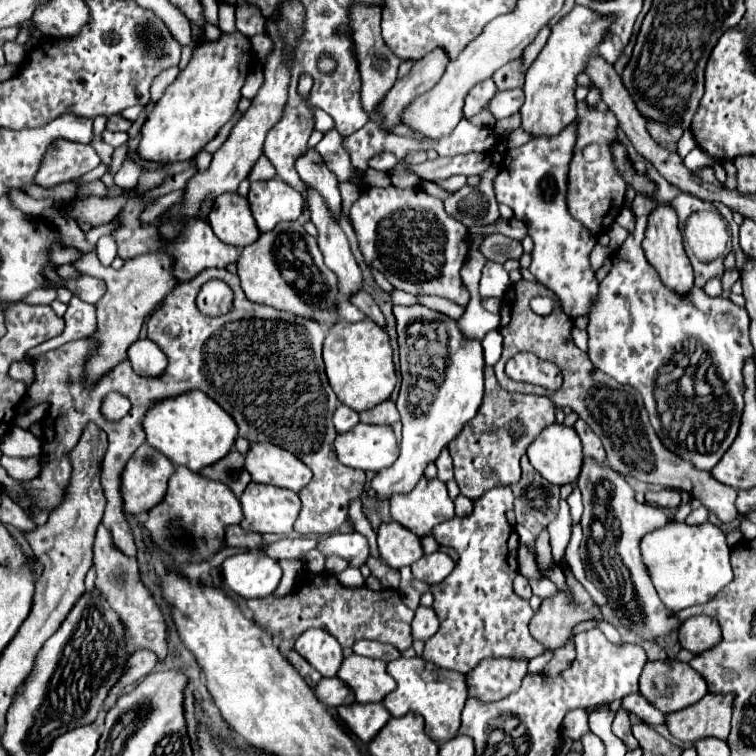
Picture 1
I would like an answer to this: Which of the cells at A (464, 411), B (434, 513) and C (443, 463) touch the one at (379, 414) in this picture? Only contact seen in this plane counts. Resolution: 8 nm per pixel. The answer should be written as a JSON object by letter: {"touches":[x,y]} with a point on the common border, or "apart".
{"A":{"touches":[398,412]},"B":"apart","C":"apart"}

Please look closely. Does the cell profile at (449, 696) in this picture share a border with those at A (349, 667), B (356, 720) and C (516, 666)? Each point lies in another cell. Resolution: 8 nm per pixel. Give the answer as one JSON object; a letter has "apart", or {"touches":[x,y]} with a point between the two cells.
{"A":{"touches":[394,681]},"B":{"touches":[386,708]},"C":{"touches":[467,685]}}

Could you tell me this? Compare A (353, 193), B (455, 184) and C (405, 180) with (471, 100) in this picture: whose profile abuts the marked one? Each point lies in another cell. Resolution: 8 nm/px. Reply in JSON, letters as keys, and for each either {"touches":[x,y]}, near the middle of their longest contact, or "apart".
{"A":"apart","B":"apart","C":"apart"}

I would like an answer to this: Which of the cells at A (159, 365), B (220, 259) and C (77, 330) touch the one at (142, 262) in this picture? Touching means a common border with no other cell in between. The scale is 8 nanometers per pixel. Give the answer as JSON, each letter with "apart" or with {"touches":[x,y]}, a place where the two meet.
{"A":{"touches":[128,347]},"B":{"touches":[173,265]},"C":{"touches":[96,321]}}

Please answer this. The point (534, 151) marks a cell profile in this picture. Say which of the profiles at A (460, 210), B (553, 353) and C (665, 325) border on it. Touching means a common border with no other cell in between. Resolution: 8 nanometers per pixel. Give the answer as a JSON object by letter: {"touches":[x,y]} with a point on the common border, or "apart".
{"A":{"touches":[493,185]},"B":{"touches":[546,296]},"C":{"touches":[595,299]}}

